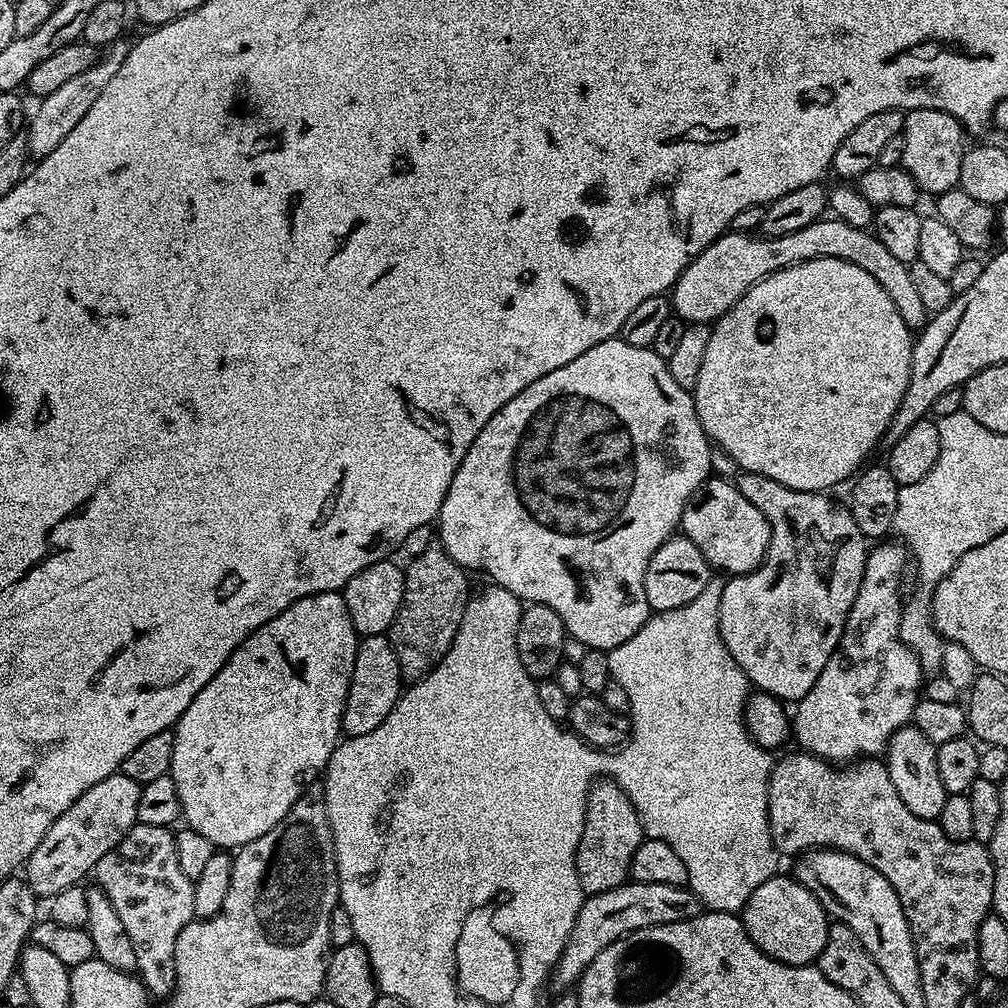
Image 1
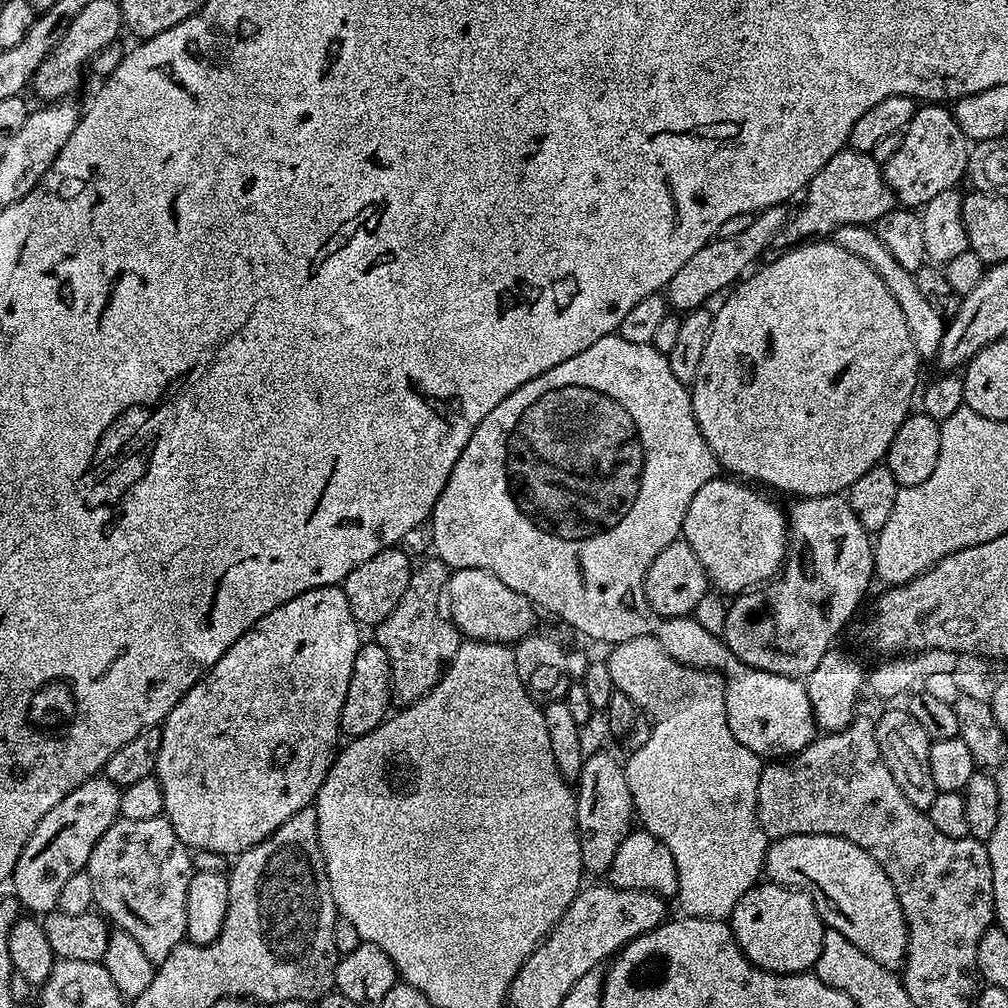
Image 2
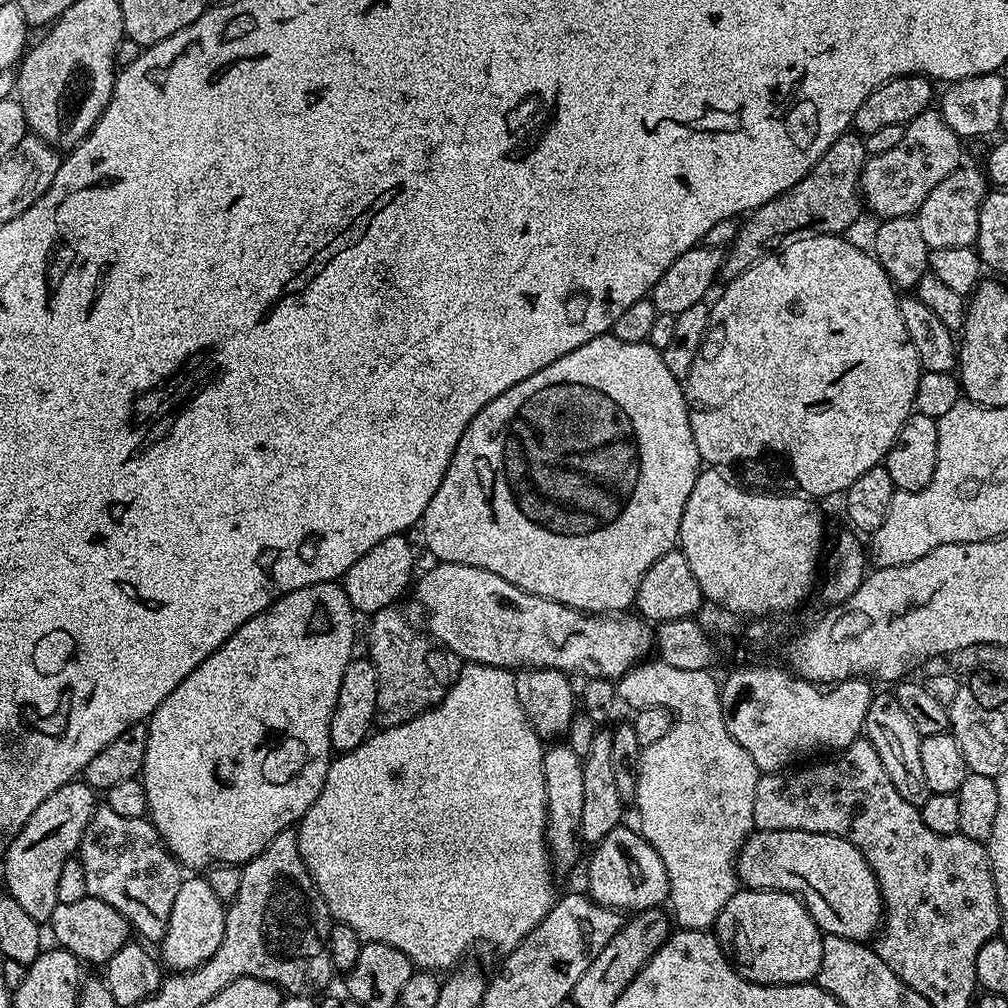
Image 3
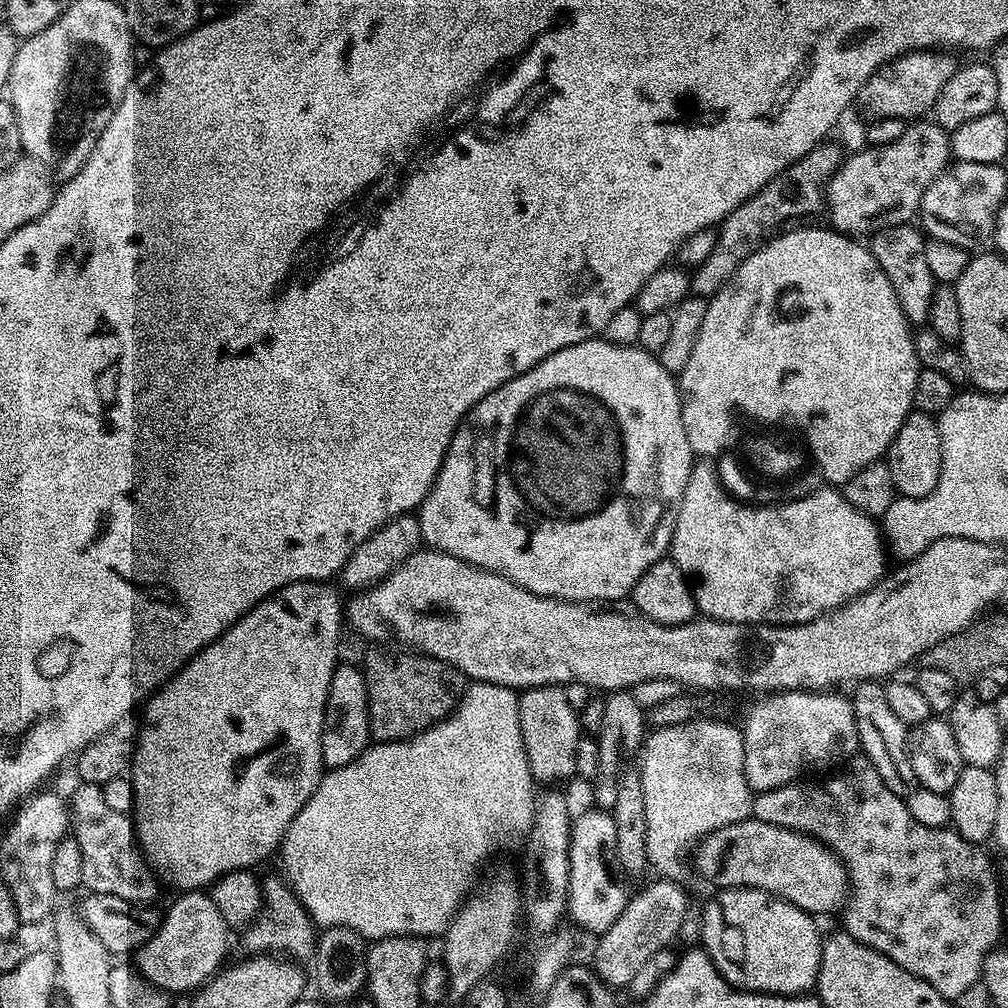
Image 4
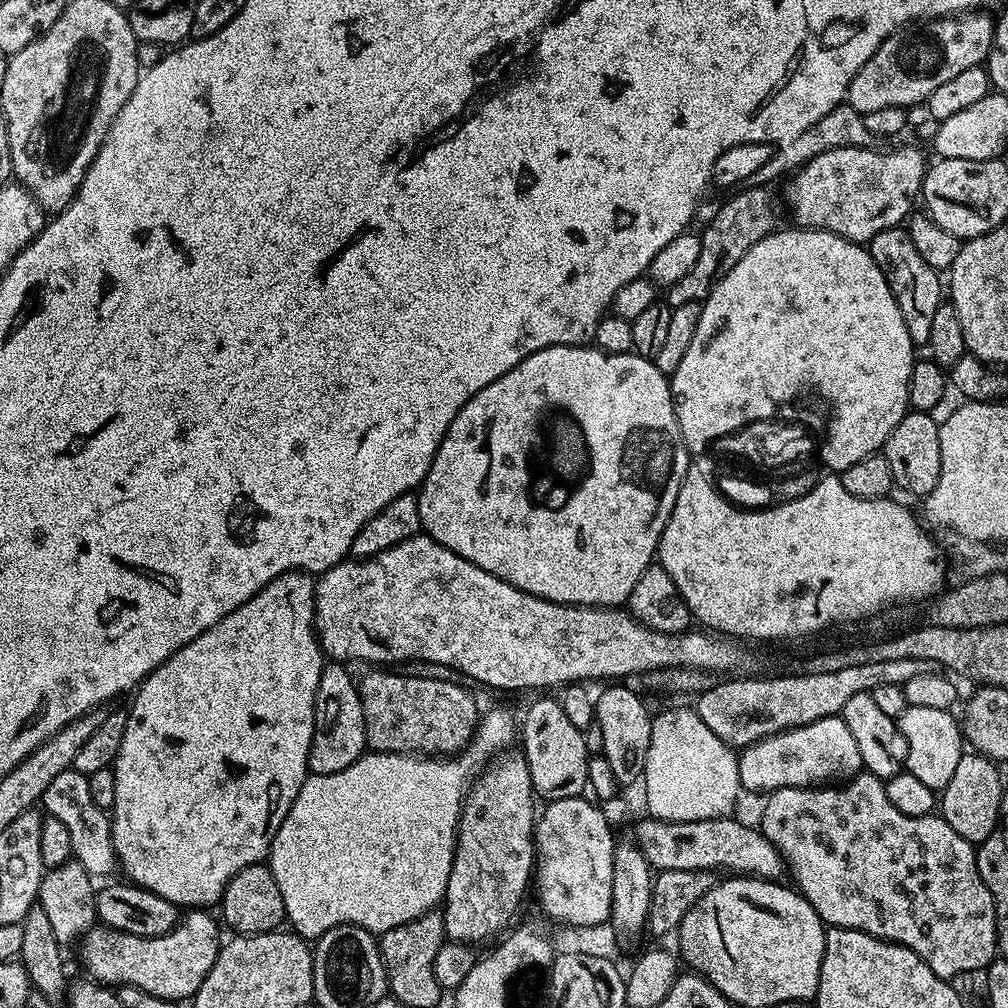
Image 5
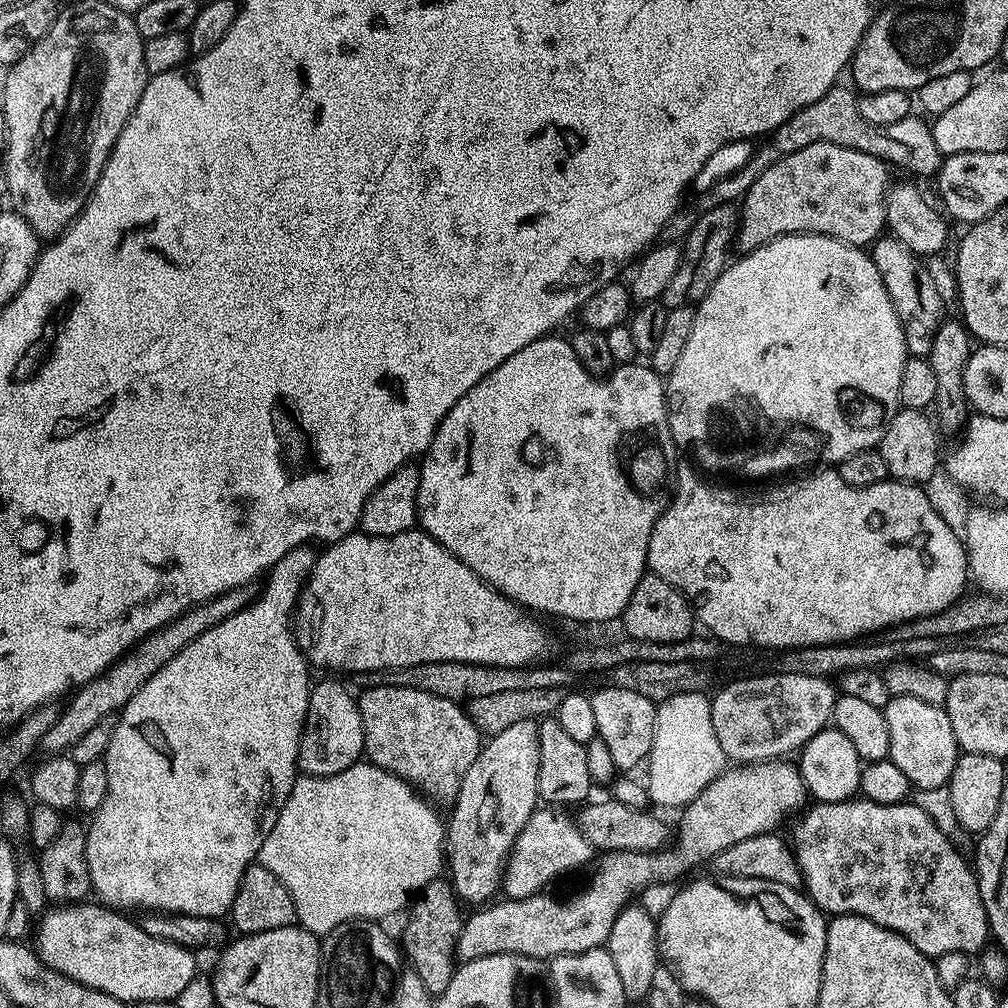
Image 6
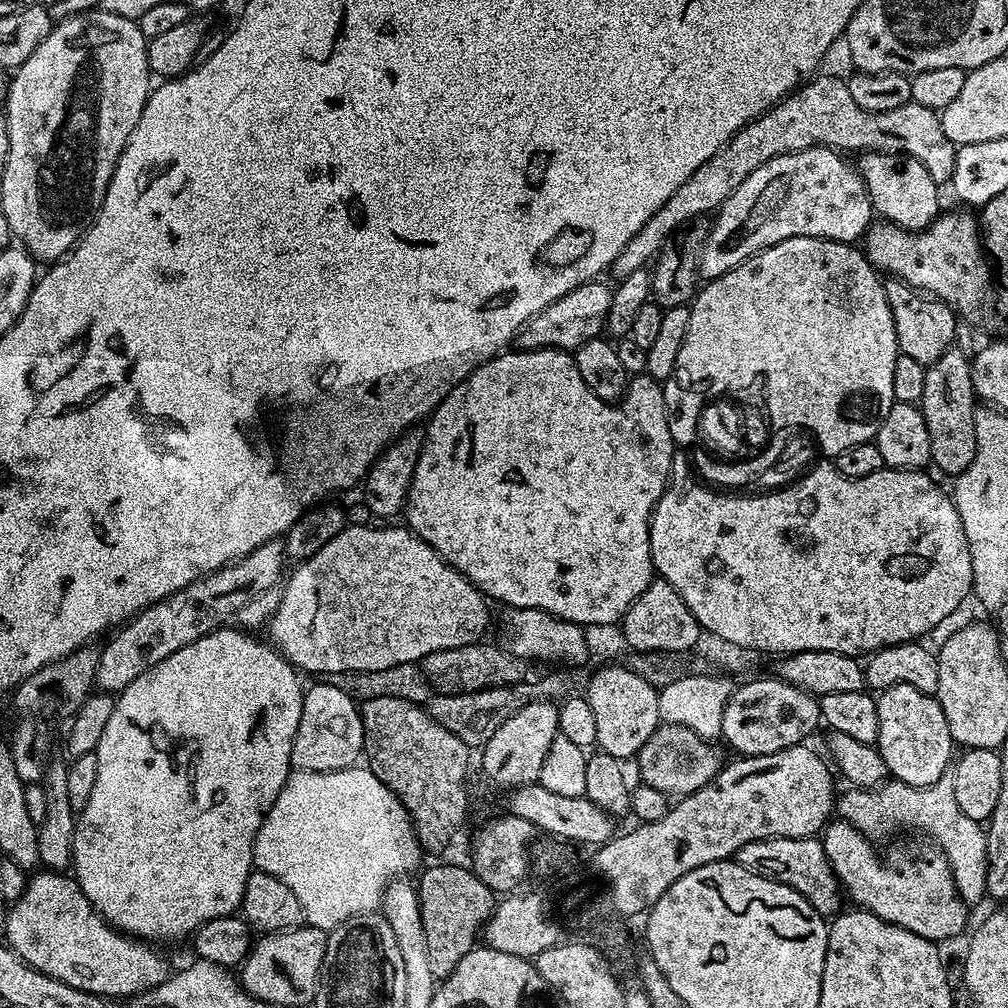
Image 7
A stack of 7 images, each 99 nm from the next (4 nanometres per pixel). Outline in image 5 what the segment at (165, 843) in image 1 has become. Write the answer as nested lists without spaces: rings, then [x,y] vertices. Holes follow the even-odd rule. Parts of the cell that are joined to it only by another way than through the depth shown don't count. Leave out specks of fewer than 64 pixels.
[[[73,767],[58,774],[58,778],[54,778],[50,786],[46,786],[42,808],[47,815],[58,818],[58,822],[66,825],[66,831],[70,833],[73,857],[88,871],[89,876],[99,878],[110,875],[114,870],[117,871],[118,861],[112,841],[112,822],[106,809],[98,806],[98,802],[94,802],[94,797],[90,795],[88,777]]]

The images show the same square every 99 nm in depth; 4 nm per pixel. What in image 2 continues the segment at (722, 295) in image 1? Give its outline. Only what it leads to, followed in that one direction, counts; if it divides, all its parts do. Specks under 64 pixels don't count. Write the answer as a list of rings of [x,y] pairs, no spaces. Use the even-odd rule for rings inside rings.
[[[847,224],[836,229],[834,243],[842,246],[842,250],[850,250],[850,254],[865,260],[874,270],[874,274],[878,274],[878,278],[886,282],[886,290],[890,290],[894,302],[898,302],[902,310],[902,318],[906,318],[906,330],[910,330],[910,342],[914,342],[914,350],[920,355],[921,361],[935,361],[942,346],[945,317],[941,316],[938,310],[934,310],[934,306],[930,306],[929,300],[919,292],[915,275],[906,270],[906,266],[901,266],[890,255],[890,250],[886,250],[886,246],[882,246],[882,238],[878,238],[875,227],[867,224]]]

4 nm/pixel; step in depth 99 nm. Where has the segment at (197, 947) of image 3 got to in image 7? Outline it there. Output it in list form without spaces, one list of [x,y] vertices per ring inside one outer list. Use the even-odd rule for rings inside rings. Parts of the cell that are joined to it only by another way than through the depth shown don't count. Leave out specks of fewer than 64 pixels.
[[[40,870],[27,877],[24,893],[8,908],[6,930],[2,933],[3,939],[8,939],[5,940],[7,947],[17,952],[30,966],[34,966],[34,970],[66,982],[66,986],[89,992],[92,996],[131,998],[166,982],[170,967],[152,949],[155,947],[121,932],[119,928],[111,927],[107,920],[97,914],[86,894],[82,894],[78,882],[71,875],[64,875],[68,874],[60,870]]]

